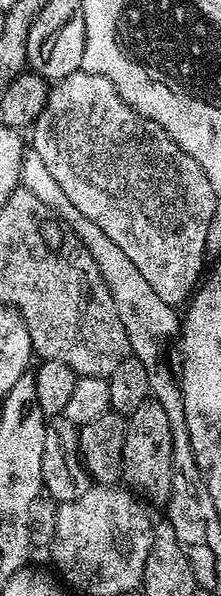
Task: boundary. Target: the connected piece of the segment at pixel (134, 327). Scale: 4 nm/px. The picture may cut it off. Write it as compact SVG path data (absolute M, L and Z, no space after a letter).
M31 151L24 156L20 180L22 188L31 192L35 198L41 199L45 207L52 209L60 221L78 235L81 243L85 243L89 255L93 255L93 263L97 263L97 271L101 271L101 279L105 279L107 289L113 295L113 303L117 303L117 315L121 315L121 323L125 323L125 335L131 344L131 353L146 365L149 381L176 377L176 370L171 369L166 357L167 344L170 343L171 337L178 338L181 333L180 318L175 318L176 310L161 303L157 291L153 291L145 275L141 275L141 271L133 267L129 255L125 255L125 251L121 251L121 247L117 247L117 243L113 243L113 239L109 239L109 235L105 235L105 231L101 231L97 223L85 219L85 215L81 215L77 207L73 207L69 195L61 191L57 179L53 179L49 167L45 167L45 159L41 159L39 153Z

